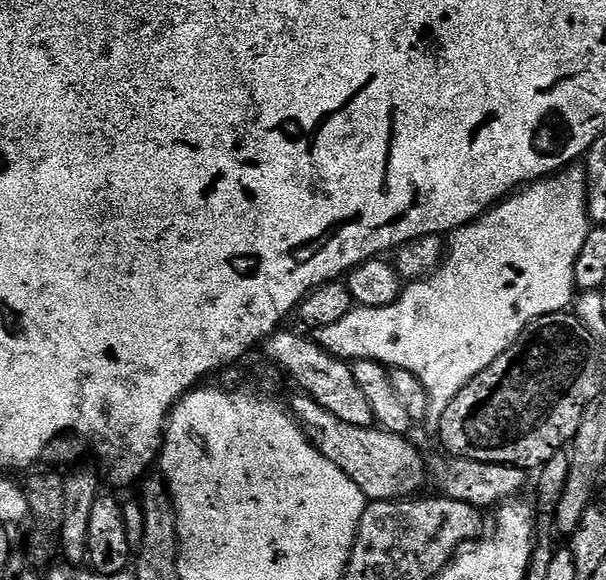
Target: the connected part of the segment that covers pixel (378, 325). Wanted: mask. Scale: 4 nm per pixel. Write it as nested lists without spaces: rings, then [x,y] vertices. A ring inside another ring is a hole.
[[[569,167],[559,173],[525,185],[511,197],[492,206],[477,221],[451,234],[444,264],[422,281],[413,281],[393,303],[381,309],[354,307],[346,319],[315,330],[314,339],[328,353],[349,363],[379,361],[385,367],[410,371],[426,387],[433,402],[447,403],[473,381],[498,355],[502,355],[520,334],[539,317],[565,312],[577,292],[574,263],[590,228],[588,178],[583,168]]]

